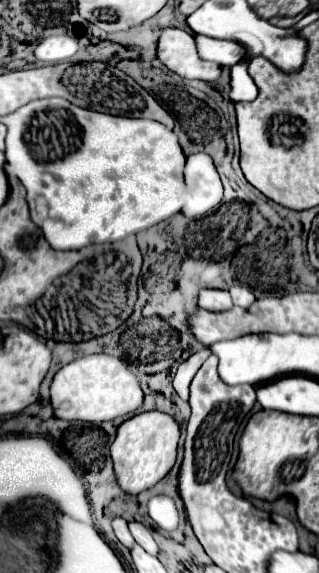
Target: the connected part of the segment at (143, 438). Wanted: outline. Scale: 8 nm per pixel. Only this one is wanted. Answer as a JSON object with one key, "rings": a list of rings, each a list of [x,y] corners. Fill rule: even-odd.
{"rings":[[[145,411],[121,423],[117,437],[111,445],[111,457],[115,463],[115,475],[119,487],[125,493],[139,495],[141,491],[147,491],[153,485],[157,485],[175,465],[177,441],[179,441],[177,421],[161,411]]]}

